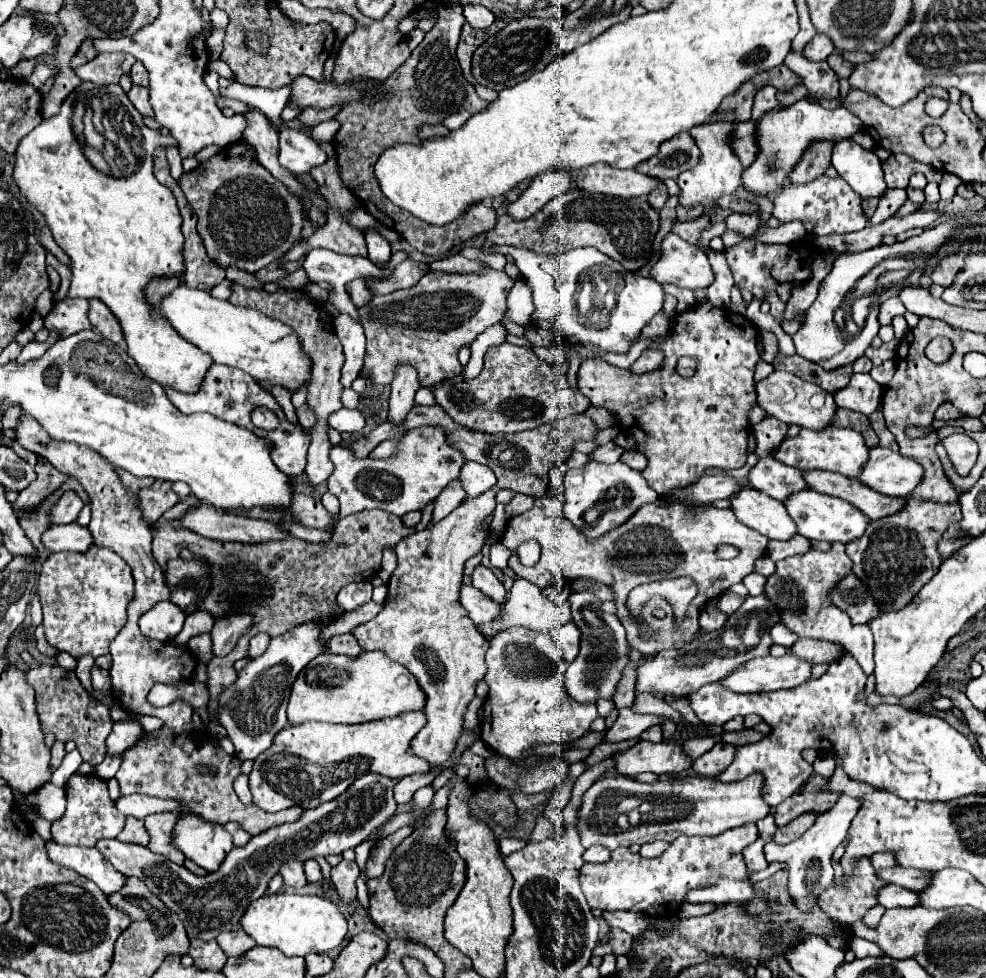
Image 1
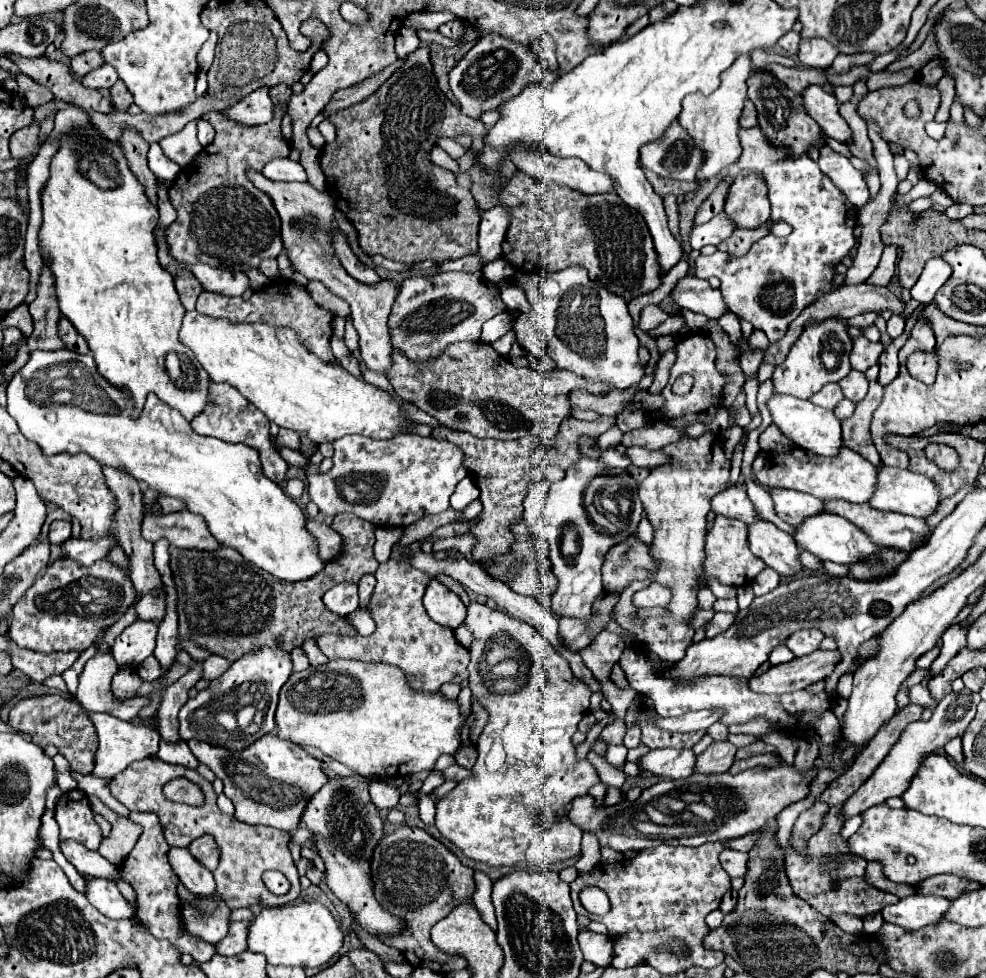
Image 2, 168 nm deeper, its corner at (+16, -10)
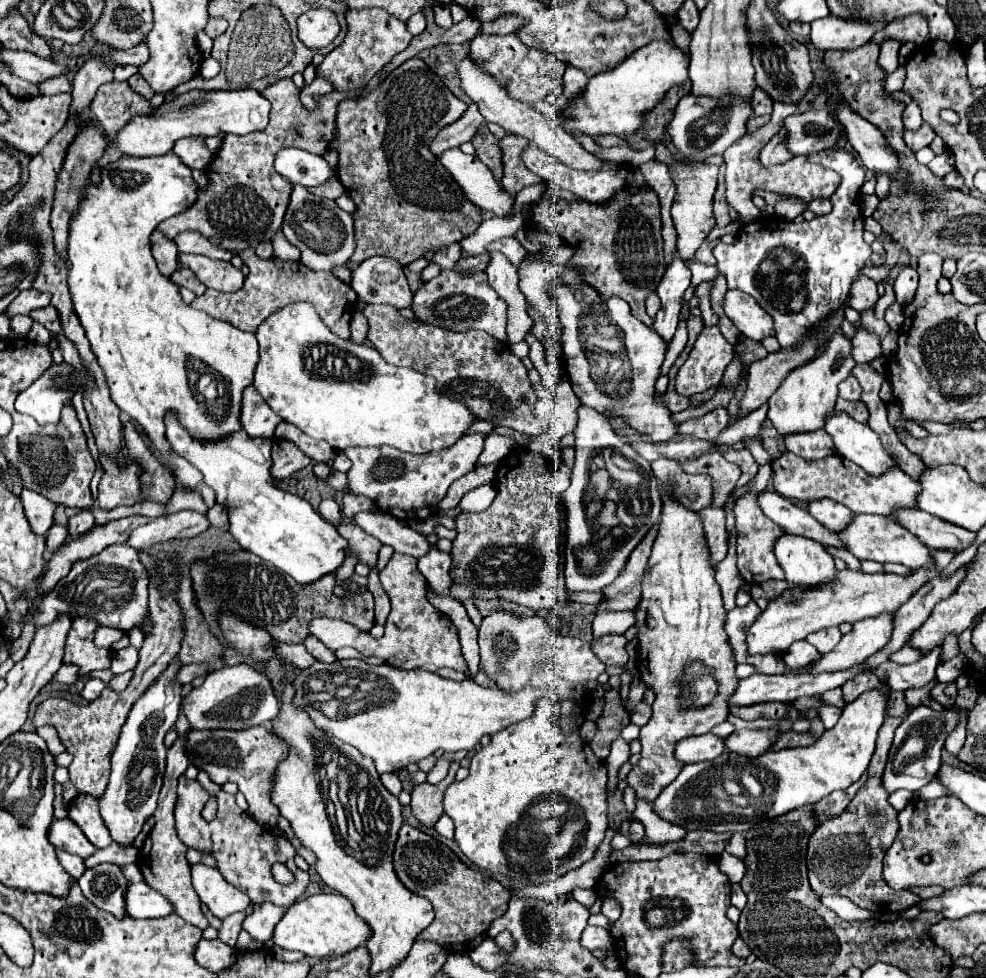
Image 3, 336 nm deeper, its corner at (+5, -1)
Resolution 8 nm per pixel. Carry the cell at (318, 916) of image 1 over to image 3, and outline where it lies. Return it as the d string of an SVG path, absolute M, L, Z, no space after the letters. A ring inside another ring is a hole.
M319 893L299 899L285 909L285 915L273 931L273 943L289 951L301 951L307 957L325 959L353 951L367 941L367 935L371 935L367 923L355 913L351 903L343 895Z

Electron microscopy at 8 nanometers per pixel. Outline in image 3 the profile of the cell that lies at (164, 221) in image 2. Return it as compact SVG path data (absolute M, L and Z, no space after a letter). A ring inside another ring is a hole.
M155 229L151 235L151 245L153 245L153 257L157 261L159 271L165 275L171 275L175 271L177 255L179 255L175 241Z

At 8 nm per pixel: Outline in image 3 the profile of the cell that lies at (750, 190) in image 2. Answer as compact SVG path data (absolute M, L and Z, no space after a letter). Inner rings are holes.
M779 131L763 149L759 155L759 163L761 167L773 167L773 165L781 165L787 163L793 155L783 147L783 131Z

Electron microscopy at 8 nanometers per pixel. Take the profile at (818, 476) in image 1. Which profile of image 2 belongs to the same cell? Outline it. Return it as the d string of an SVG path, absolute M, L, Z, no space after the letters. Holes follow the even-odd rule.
M844 500L838 502L826 502L826 510L840 514L842 518L850 520L852 524L856 524L858 528L862 528L864 532L868 532L868 536L878 544L878 546L886 546L886 548L894 548L900 552L910 554L914 548L922 546L930 534L930 528L924 520L914 518L914 516L906 516L906 514L898 514L898 512L882 512L872 508L870 504L848 504Z

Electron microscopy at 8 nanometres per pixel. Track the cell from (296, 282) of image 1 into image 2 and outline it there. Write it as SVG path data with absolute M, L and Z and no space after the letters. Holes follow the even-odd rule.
M192 264L190 272L196 276L202 290L206 290L206 292L214 292L214 294L222 294L222 296L242 296L242 292L250 288L244 272L218 270L218 268L210 268L206 264Z

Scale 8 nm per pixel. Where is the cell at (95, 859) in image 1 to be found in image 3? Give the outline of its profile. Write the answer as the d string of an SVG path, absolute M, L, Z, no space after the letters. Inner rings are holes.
M147 883L127 885L125 891L125 911L129 917L147 919L147 917L167 917L173 913L171 903L153 891Z

